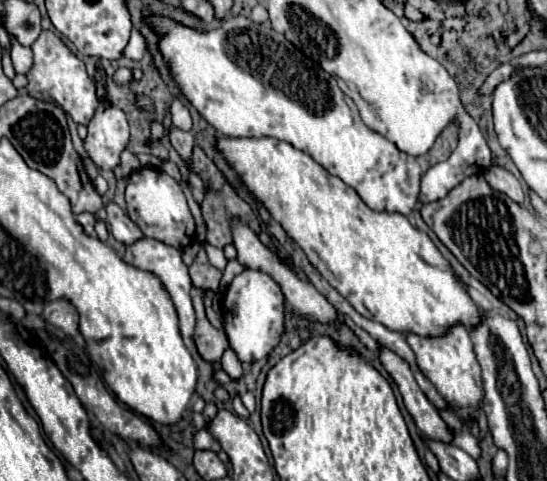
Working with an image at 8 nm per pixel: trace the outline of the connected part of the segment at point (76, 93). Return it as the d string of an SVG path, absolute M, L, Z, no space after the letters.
M42 31L32 45L32 51L34 51L34 65L26 73L28 77L26 93L46 103L58 103L72 117L76 125L88 125L90 117L94 117L98 97L96 97L96 85L88 77L84 63L68 51L68 47L60 41L60 37L54 31Z

